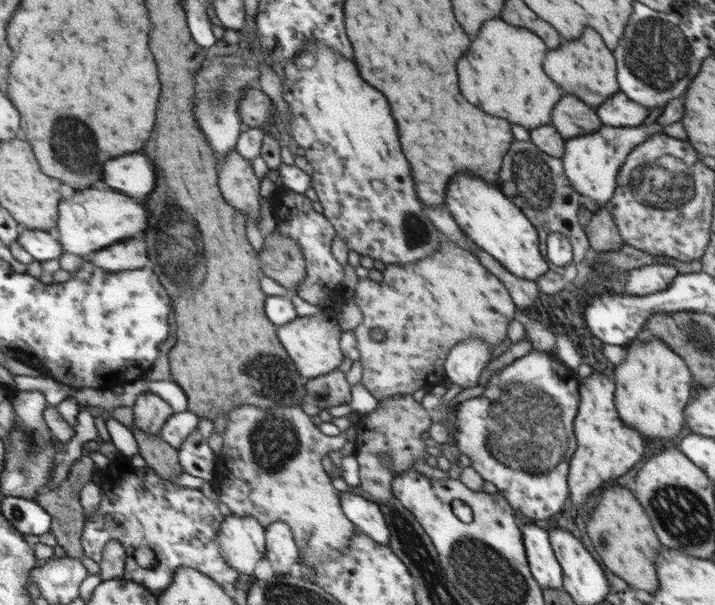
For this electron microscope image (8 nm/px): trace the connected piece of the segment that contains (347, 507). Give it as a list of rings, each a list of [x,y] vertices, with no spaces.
[[[356,491],[344,492],[341,497],[343,510],[355,528],[364,532],[377,544],[387,545],[389,530],[379,505],[373,500],[365,500],[365,496]]]

